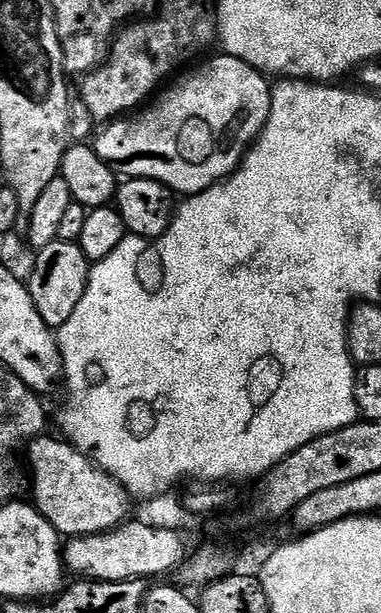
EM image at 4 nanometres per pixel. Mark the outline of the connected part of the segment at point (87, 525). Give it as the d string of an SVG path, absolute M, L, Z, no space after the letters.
M50 436L36 437L28 446L28 454L30 453L28 477L32 482L32 493L34 489L32 504L38 509L40 515L44 516L58 534L66 539L107 533L109 529L114 529L127 520L131 516L132 498L125 487L111 473L98 466L92 458L85 457L75 445L57 436L56 438Z

